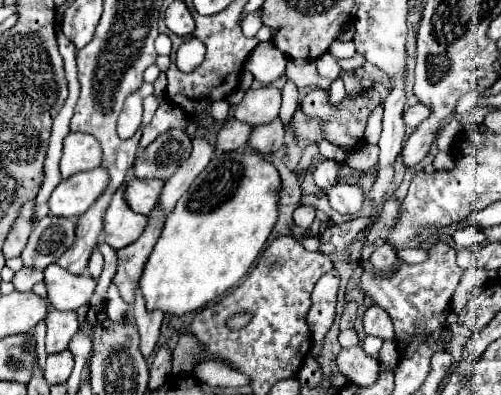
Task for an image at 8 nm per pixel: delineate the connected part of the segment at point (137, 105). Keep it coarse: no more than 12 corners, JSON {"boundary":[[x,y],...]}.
{"boundary":[[145,82],[127,97],[117,123],[121,139],[135,135],[142,122],[143,100],[152,95]]}

